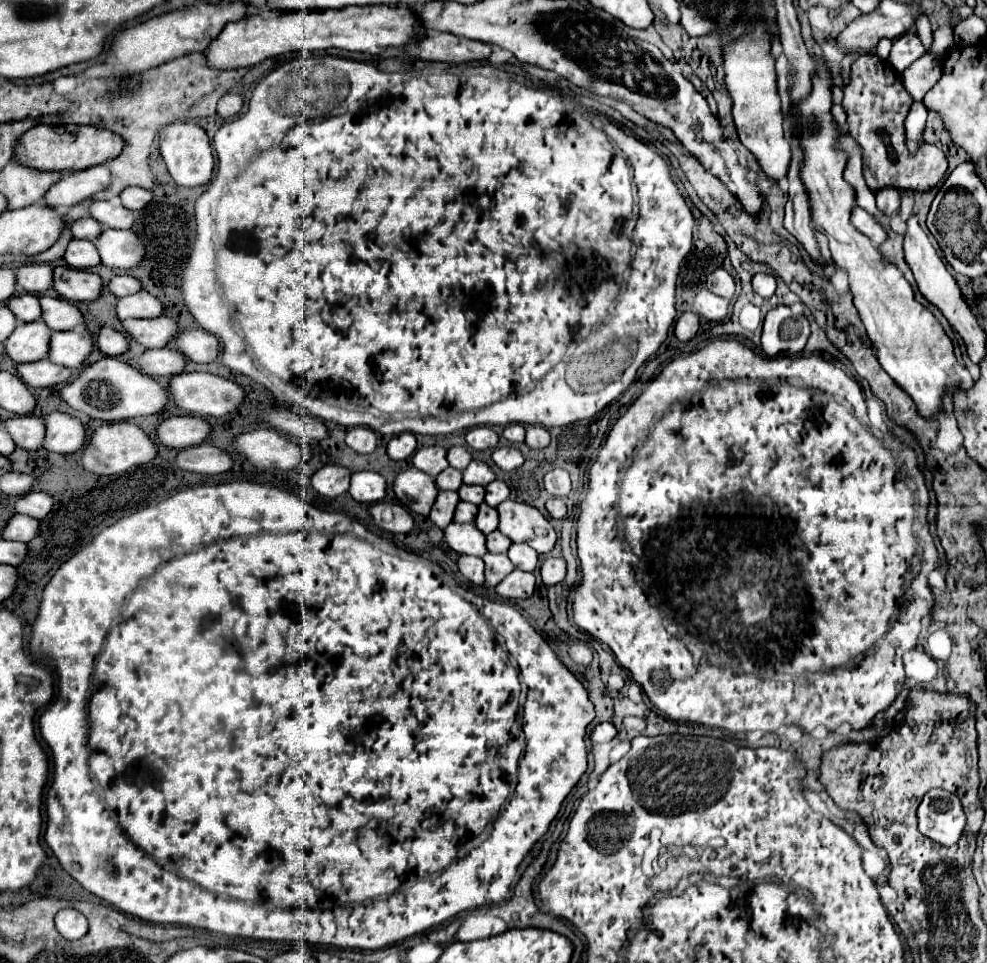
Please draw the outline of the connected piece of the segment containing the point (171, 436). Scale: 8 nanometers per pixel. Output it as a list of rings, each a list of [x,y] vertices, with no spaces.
[[[169,417],[157,427],[157,439],[169,449],[187,449],[199,445],[211,427],[199,417]]]

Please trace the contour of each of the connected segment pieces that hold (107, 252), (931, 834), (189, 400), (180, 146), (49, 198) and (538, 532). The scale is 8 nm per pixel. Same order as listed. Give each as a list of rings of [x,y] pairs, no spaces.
[[[105,229],[95,239],[95,245],[101,255],[101,263],[107,267],[131,269],[137,267],[145,255],[143,241],[133,231]]]
[[[931,789],[919,809],[919,831],[929,837],[935,843],[941,845],[955,845],[965,829],[965,811],[961,807],[961,801],[957,795],[943,791],[943,789]]]
[[[211,373],[175,375],[169,389],[175,405],[193,415],[221,417],[235,411],[243,401],[243,389],[237,383]]]
[[[177,121],[169,123],[159,131],[159,153],[167,165],[169,175],[177,185],[183,187],[197,187],[207,185],[213,175],[213,151],[207,133],[191,121]]]
[[[105,165],[89,167],[83,171],[71,171],[61,181],[57,181],[49,193],[45,193],[43,203],[53,209],[71,207],[87,197],[93,197],[97,191],[103,191],[111,181],[111,173]]]
[[[503,501],[497,505],[499,531],[513,543],[527,543],[537,553],[549,553],[555,545],[555,529],[535,507],[517,501]]]

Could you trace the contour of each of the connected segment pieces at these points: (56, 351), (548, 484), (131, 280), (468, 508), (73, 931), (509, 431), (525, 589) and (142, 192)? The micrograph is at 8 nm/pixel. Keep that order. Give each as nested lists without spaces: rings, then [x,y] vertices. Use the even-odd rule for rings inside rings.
[[[71,329],[65,333],[53,333],[49,341],[49,355],[47,359],[65,365],[69,369],[81,369],[83,359],[91,353],[93,339],[89,331]]]
[[[551,469],[543,477],[543,487],[553,497],[565,497],[571,491],[571,479],[565,469]]]
[[[115,275],[111,281],[109,281],[109,289],[111,293],[119,293],[115,297],[125,297],[125,295],[133,295],[141,289],[141,281],[137,281],[135,277],[129,277],[129,275]]]
[[[465,501],[457,503],[453,521],[457,521],[457,523],[471,523],[471,521],[475,521],[475,517],[477,517],[477,505],[465,503]]]
[[[63,909],[55,915],[55,927],[61,933],[61,937],[75,941],[87,933],[87,919],[77,909]]]
[[[507,425],[505,431],[503,431],[503,437],[513,443],[513,445],[519,445],[525,441],[525,427],[523,425]]]
[[[515,569],[495,587],[495,591],[501,597],[509,597],[509,599],[531,597],[533,591],[535,591],[535,575],[529,573],[529,571]]]
[[[129,187],[119,195],[119,201],[125,209],[143,209],[151,201],[151,191],[141,187]]]

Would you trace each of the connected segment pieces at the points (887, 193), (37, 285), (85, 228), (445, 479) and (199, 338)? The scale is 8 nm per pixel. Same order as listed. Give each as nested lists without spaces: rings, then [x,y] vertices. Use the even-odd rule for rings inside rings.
[[[885,187],[885,189],[877,189],[875,193],[877,197],[877,207],[887,213],[887,215],[895,215],[899,211],[899,201],[901,201],[901,193],[893,187]]]
[[[21,265],[15,273],[17,287],[21,289],[51,289],[53,267],[51,265]]]
[[[85,217],[85,219],[77,219],[71,223],[71,235],[73,239],[93,239],[101,233],[101,225],[97,221],[93,221],[91,217]]]
[[[447,467],[445,471],[441,471],[435,479],[437,487],[439,489],[451,489],[451,491],[457,491],[461,485],[463,485],[463,479],[461,479],[461,471],[453,469],[453,467]]]
[[[187,329],[175,337],[177,351],[195,363],[211,363],[219,355],[219,341],[203,329]]]

